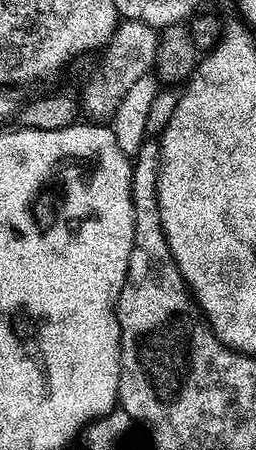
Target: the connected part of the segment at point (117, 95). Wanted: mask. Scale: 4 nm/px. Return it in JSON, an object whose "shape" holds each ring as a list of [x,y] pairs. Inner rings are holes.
{"shape":[[[122,19],[119,22],[104,48],[98,72],[87,81],[82,97],[80,95],[80,111],[87,120],[109,120],[116,113],[120,101],[124,101],[124,93],[128,93],[128,89],[132,89],[132,85],[136,85],[140,77],[153,72],[159,38],[159,28],[144,25],[144,21]]]}

